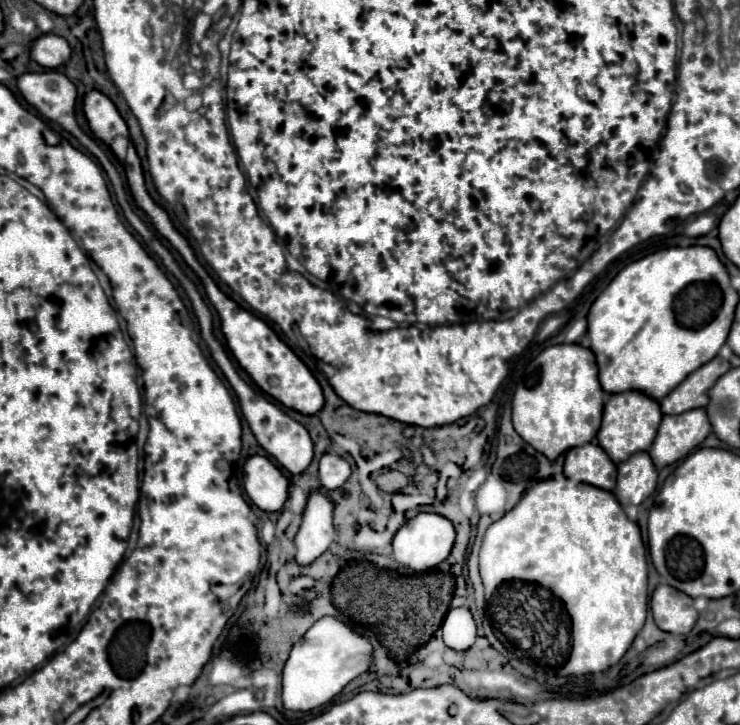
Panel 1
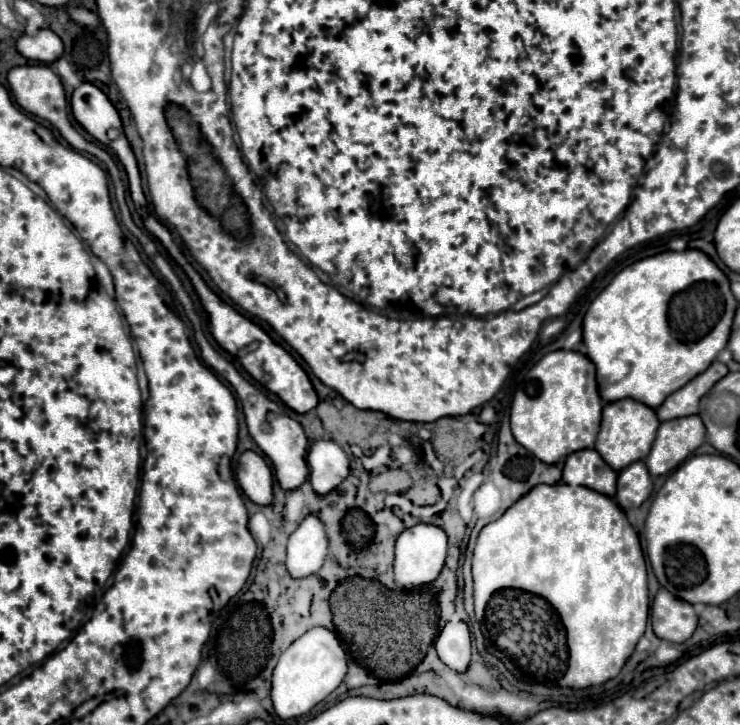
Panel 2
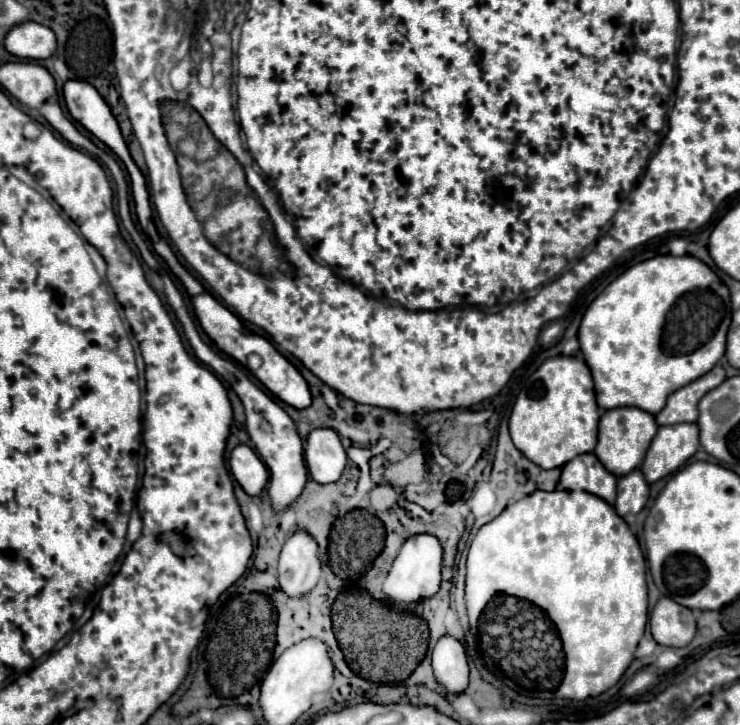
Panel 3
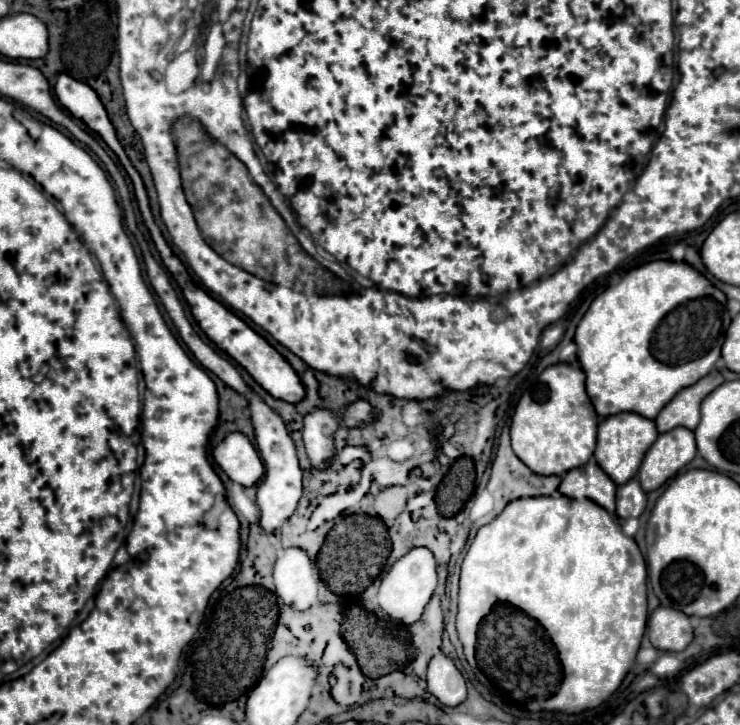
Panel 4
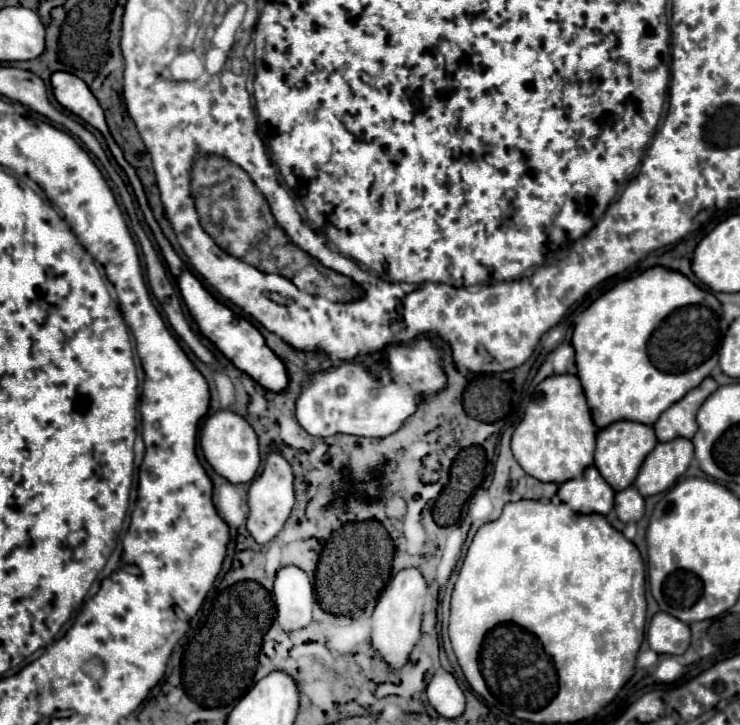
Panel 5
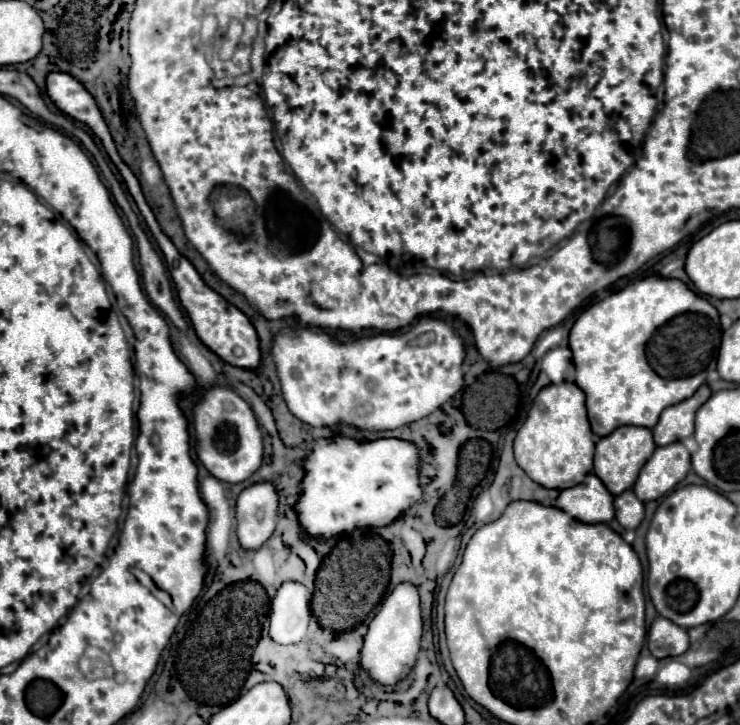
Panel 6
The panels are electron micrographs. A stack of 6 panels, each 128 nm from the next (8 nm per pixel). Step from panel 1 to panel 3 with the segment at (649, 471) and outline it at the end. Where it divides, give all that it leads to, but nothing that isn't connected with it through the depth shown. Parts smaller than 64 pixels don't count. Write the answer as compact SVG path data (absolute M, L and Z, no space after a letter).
M640 470L618 478L617 497L614 504L616 512L624 518L626 514L638 514L648 502L648 484Z

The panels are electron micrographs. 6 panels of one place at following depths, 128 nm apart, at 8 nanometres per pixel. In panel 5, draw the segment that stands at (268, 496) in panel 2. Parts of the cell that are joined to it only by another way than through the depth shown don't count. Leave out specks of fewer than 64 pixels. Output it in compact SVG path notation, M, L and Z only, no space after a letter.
M222 408L206 418L200 432L200 446L206 462L214 468L214 472L232 484L250 482L258 472L258 466L260 466L258 436L254 428L246 422L246 418L230 408Z

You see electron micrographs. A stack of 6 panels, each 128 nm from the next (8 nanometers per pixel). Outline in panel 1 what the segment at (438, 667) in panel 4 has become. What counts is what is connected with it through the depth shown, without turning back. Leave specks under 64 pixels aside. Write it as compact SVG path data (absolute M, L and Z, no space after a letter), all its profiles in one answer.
M468 606L454 608L446 614L444 624L444 644L454 652L466 652L476 640L476 624Z

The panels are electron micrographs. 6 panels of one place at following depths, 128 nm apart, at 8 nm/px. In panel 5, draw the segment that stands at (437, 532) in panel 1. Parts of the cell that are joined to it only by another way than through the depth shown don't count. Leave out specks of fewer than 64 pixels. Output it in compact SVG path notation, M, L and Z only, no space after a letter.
M404 568L400 570L384 588L380 594L374 614L372 614L372 632L370 640L378 656L390 666L390 668L402 668L416 642L420 640L420 622L422 622L422 610L424 610L424 600L426 600L428 588L426 580L416 568Z

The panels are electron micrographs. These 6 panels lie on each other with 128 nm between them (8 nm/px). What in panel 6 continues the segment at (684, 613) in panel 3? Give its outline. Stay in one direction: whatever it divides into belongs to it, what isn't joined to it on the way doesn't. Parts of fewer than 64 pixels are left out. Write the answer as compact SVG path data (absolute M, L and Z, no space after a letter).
M658 616L648 632L648 648L654 658L674 658L688 650L688 632L686 628L680 628L678 624L672 624L670 620L664 620Z

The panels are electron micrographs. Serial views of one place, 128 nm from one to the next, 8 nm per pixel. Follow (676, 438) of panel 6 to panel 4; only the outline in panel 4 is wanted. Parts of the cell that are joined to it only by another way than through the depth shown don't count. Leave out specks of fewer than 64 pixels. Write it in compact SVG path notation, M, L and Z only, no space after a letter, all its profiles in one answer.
M712 370L694 386L688 386L682 392L678 392L656 416L654 422L656 422L658 432L664 434L678 426L694 430L700 422L700 402L704 400L704 396L708 396L708 392L718 388L722 382L724 382L722 374L718 370Z

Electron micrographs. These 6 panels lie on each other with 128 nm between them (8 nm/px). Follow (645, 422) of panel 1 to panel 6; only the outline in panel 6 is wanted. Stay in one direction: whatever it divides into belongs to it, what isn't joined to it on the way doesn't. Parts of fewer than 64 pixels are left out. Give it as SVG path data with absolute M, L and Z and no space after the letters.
M620 426L610 436L598 440L596 454L594 454L594 474L600 476L600 480L604 482L608 492L612 492L612 496L618 496L620 492L626 492L632 488L640 468L644 466L648 456L652 456L654 448L656 448L656 444L654 444L652 432L648 428Z

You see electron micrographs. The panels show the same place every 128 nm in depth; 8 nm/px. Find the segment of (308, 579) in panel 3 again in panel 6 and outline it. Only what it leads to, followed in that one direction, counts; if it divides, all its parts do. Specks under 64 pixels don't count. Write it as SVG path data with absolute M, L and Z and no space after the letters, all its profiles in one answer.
M286 582L272 598L270 638L276 644L296 644L306 636L310 620L310 596L298 582Z

